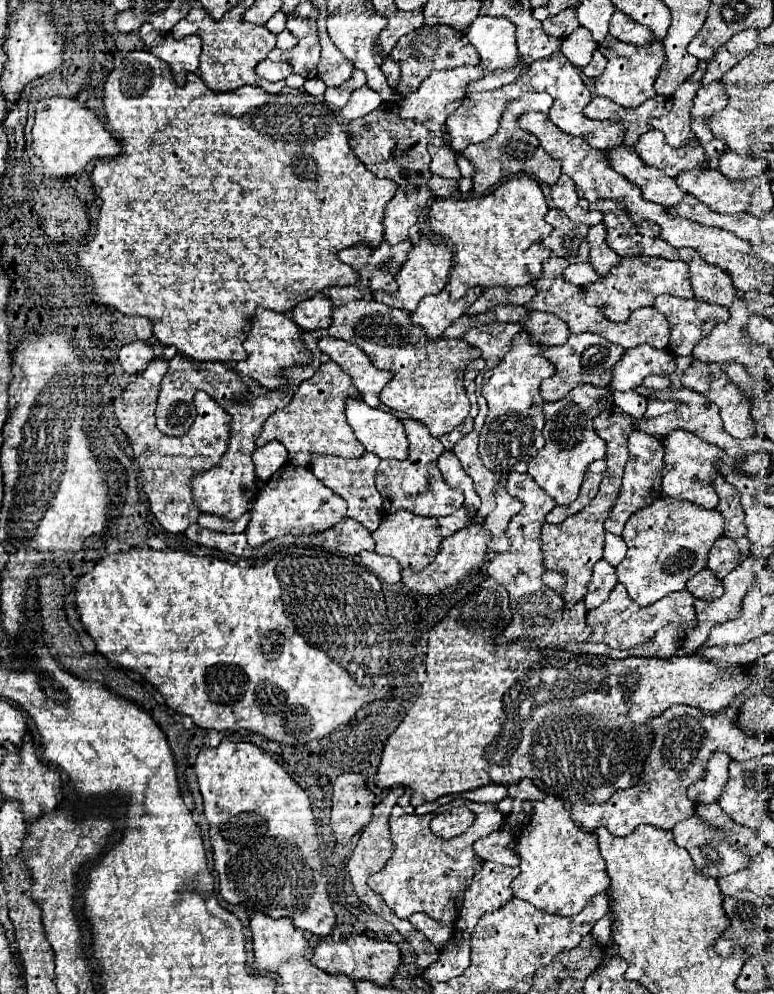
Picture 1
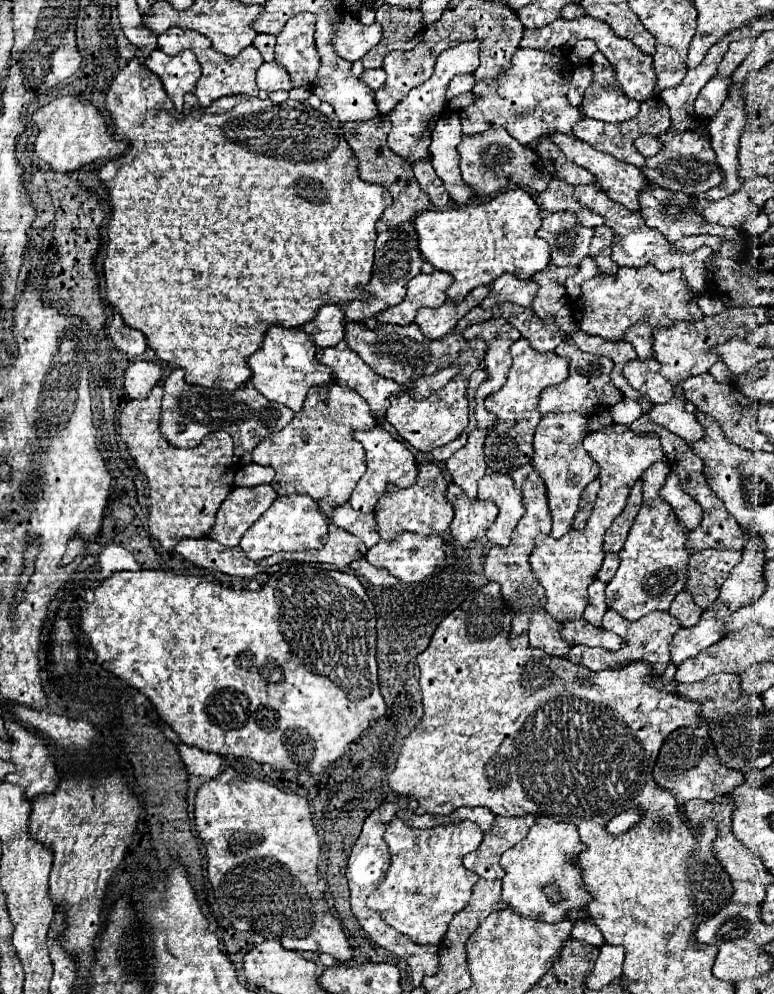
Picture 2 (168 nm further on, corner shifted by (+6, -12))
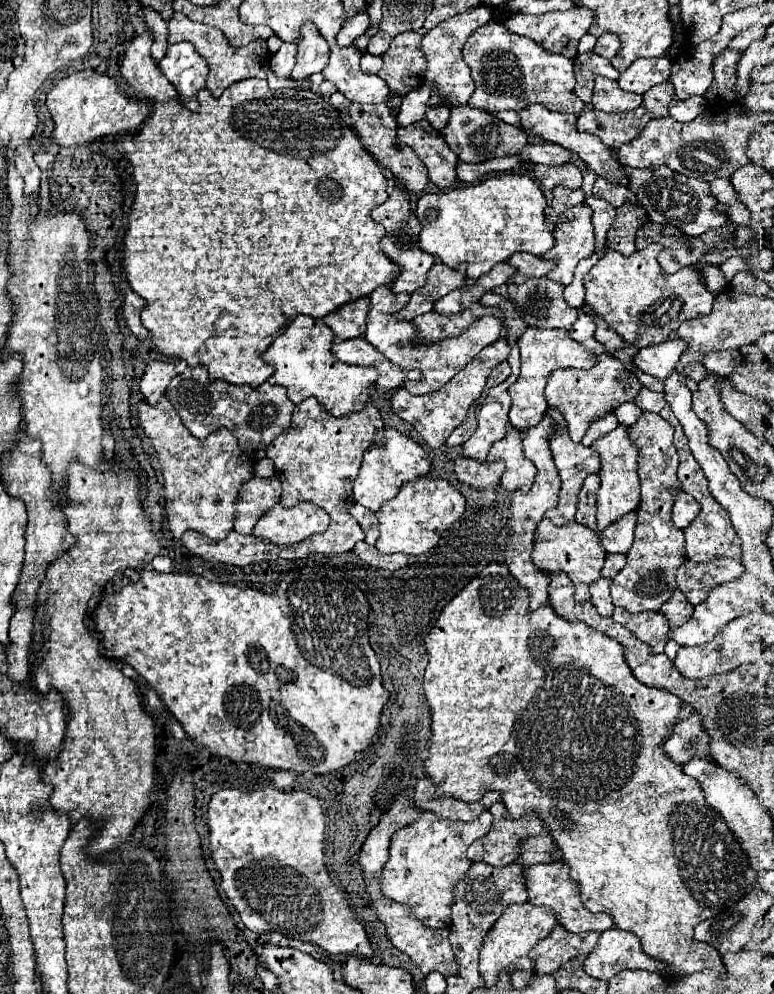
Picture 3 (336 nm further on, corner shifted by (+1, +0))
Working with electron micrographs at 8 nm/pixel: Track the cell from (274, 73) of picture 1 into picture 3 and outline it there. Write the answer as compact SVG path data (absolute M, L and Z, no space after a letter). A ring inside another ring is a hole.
M283 44L277 54L271 56L271 70L281 76L281 78L291 78L291 70L295 66L295 56L297 56L297 46L295 44Z

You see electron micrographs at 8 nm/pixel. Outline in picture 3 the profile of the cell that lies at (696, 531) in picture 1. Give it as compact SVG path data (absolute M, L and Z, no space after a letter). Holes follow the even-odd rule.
M643 412L641 418L629 426L629 438L639 448L641 502L637 508L635 540L627 552L625 568L611 582L611 598L615 606L623 606L627 612L657 612L673 594L675 572L687 560L683 530L671 520L675 494L681 490L677 477L679 456L673 448L673 426L657 414Z

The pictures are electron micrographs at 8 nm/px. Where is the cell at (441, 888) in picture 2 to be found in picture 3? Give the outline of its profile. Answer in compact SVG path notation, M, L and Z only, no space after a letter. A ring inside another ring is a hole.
M423 812L423 816L409 824L407 828L401 828L393 834L391 838L391 856L383 868L381 874L381 894L407 904L409 908L413 908L411 912L429 928L447 928L449 920L451 920L451 900L453 900L453 888L455 884L467 874L471 860L467 858L467 848L477 840L489 834L491 828L491 812L483 812L477 820L471 822L459 822L459 820L445 820L435 816L433 812Z

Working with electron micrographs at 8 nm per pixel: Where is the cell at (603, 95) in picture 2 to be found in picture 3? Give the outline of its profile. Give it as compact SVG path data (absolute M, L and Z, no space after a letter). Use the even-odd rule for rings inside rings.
M599 76L595 80L591 104L595 110L603 110L603 112L627 112L641 104L641 96L623 92L615 80Z

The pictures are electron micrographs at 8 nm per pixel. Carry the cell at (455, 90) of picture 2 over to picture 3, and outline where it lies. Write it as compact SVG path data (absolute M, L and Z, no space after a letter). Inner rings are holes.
M477 6L469 12L463 12L463 14L457 14L441 24L437 24L435 28L431 28L423 40L421 40L421 52L427 60L427 70L425 70L425 78L429 82L433 82L433 92L429 96L429 106L461 106L461 104L467 104L471 94L473 94L473 80L471 80L471 72L469 72L469 66L465 64L463 56L461 56L461 50L463 50L463 44L467 42L467 38L471 36L471 32L475 32L479 26L487 24L491 20L491 8L489 6Z

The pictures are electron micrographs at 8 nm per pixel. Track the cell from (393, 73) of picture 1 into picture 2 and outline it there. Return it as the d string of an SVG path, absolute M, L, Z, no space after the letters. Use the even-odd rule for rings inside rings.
M378 68L378 70L364 70L364 72L362 72L362 76L360 76L360 80L362 80L368 88L378 90L378 88L384 84L386 74L382 72L382 68Z

